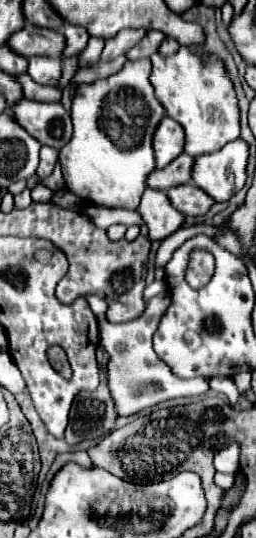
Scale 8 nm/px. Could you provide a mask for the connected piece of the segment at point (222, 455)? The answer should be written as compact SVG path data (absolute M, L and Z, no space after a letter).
M232 441L228 447L220 449L214 455L214 467L216 467L216 471L222 471L222 473L238 471L238 467L240 467L238 461L240 461L240 445L236 441Z

